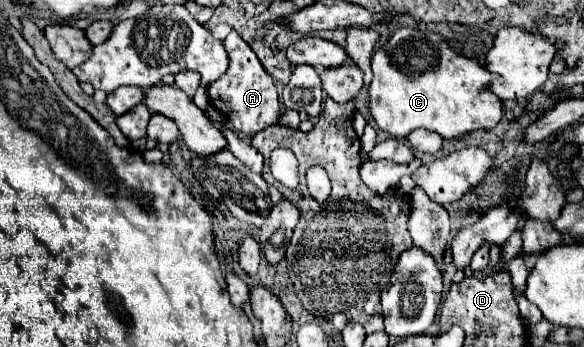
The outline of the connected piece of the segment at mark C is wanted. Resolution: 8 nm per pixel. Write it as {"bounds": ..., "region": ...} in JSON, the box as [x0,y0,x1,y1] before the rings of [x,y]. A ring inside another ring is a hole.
{"bounds":[371,28,503,138],"region":[[[399,28],[387,44],[373,52],[371,66],[371,116],[381,130],[395,138],[403,138],[415,128],[427,128],[441,138],[459,138],[473,130],[491,130],[503,116],[499,96],[487,88],[491,84],[491,72],[477,60],[457,54],[437,32]],[[413,64],[437,64],[437,68],[413,74]]]}

